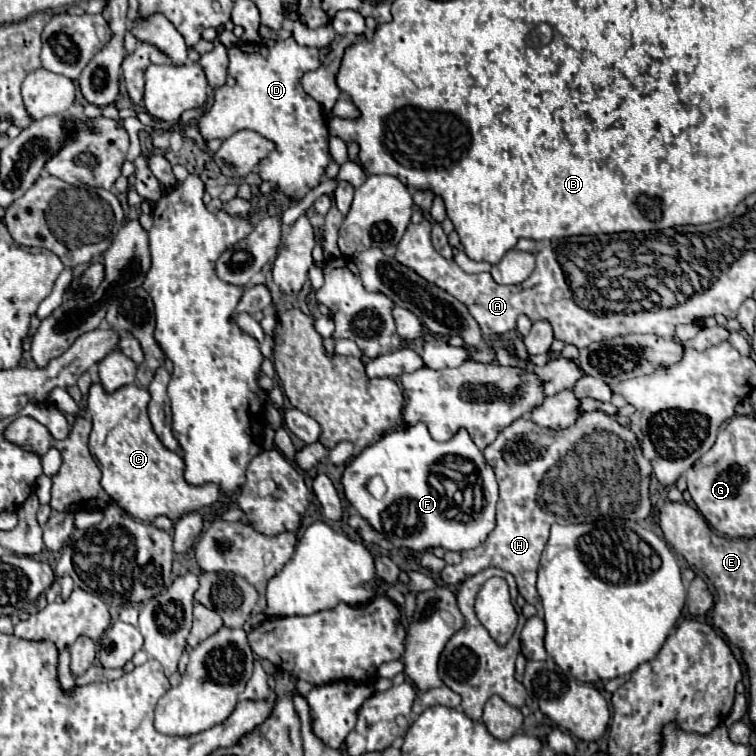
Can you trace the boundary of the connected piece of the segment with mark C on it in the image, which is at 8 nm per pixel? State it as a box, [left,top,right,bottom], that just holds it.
[88,383,218,521]

